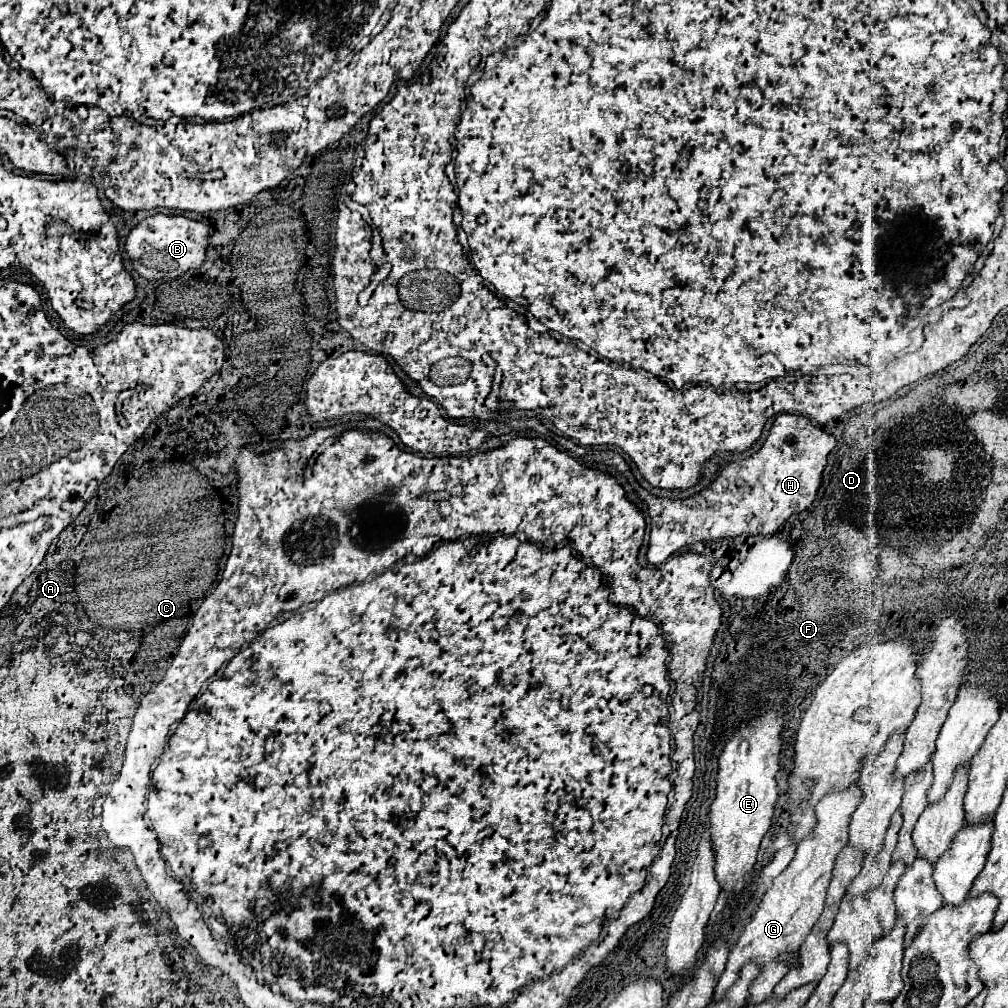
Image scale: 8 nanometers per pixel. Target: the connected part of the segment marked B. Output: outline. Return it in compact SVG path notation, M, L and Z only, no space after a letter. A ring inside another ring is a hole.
M155 214L139 222L125 238L125 252L133 264L133 270L147 280L173 280L179 274L199 268L207 250L207 226L177 214ZM143 234L145 242L139 242Z

